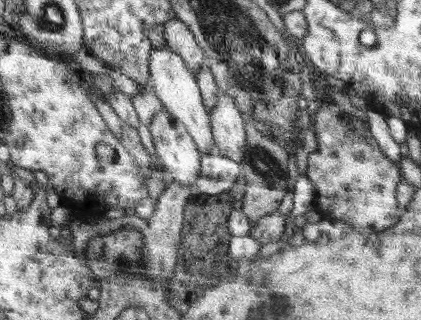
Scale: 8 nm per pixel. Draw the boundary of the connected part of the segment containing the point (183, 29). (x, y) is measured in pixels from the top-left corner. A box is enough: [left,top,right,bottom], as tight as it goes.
[164,17,206,73]

